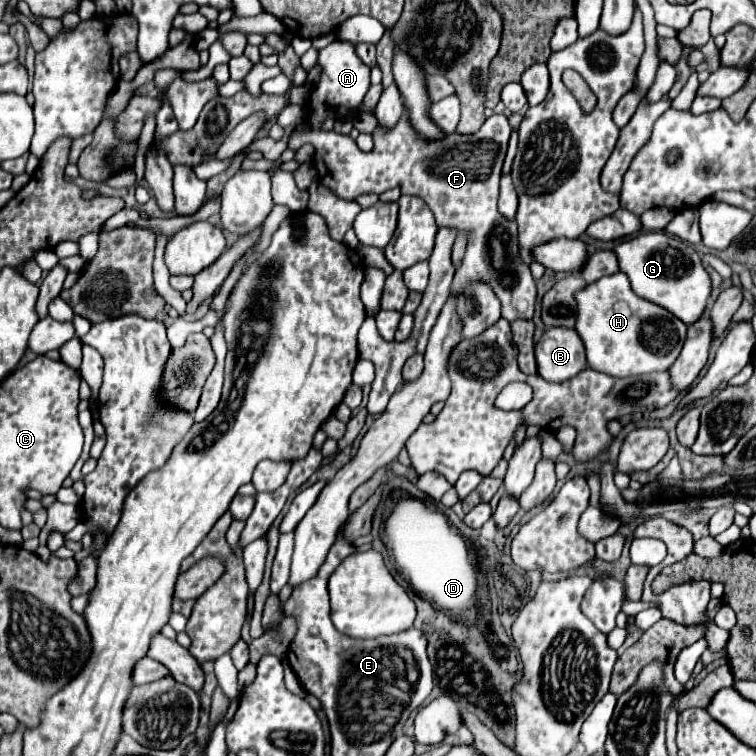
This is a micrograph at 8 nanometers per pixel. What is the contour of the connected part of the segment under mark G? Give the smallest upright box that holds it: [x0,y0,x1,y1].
[612,231,712,325]

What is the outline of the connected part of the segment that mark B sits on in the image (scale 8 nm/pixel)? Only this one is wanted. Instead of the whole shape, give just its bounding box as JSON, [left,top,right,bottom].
[536,329,588,381]

